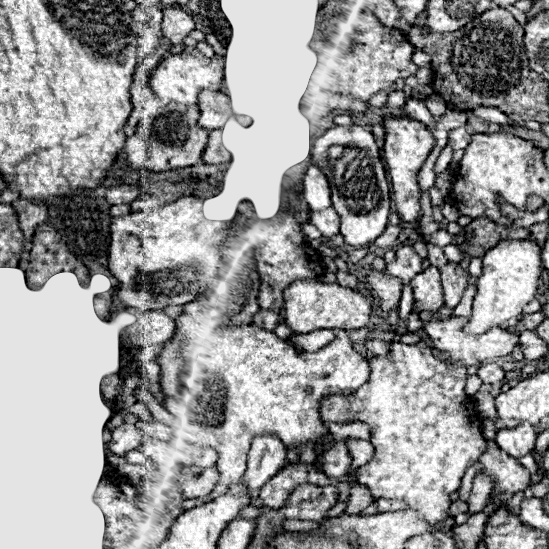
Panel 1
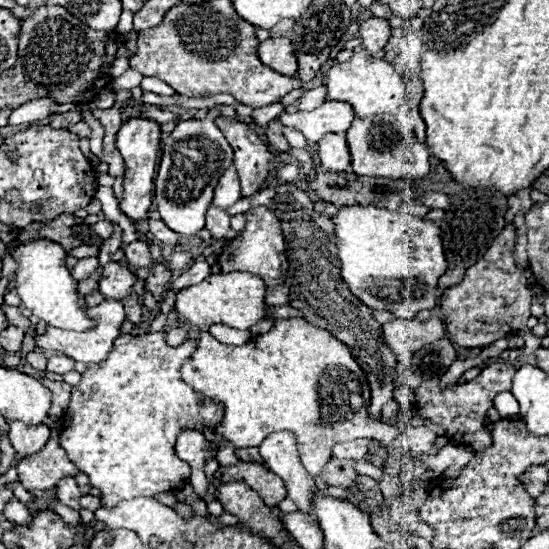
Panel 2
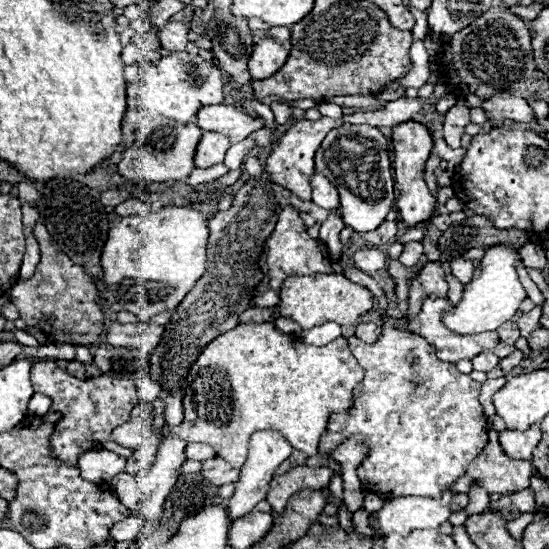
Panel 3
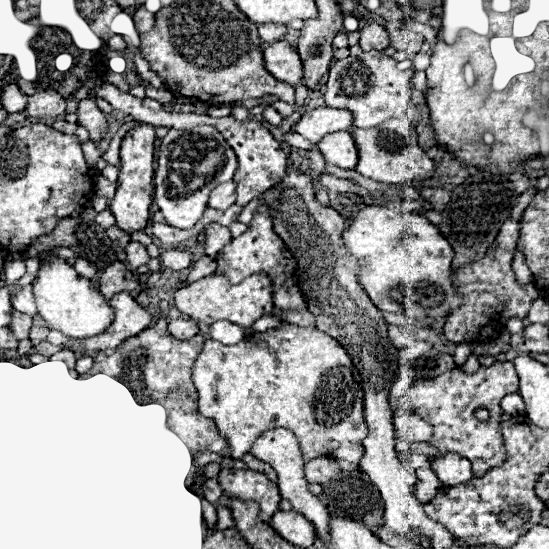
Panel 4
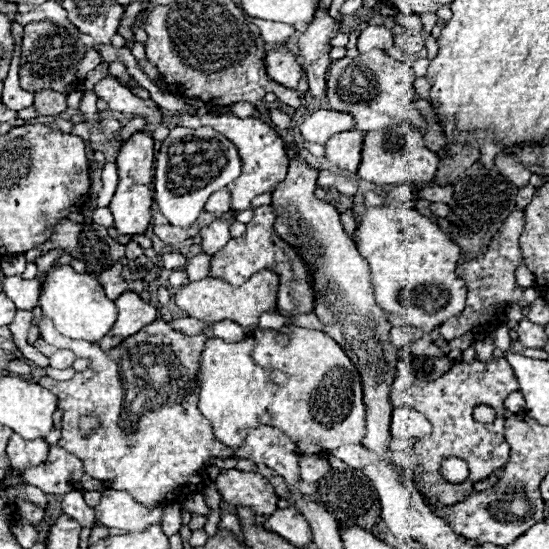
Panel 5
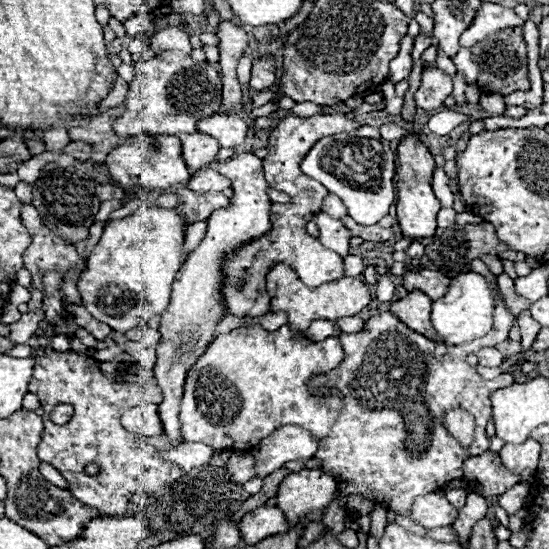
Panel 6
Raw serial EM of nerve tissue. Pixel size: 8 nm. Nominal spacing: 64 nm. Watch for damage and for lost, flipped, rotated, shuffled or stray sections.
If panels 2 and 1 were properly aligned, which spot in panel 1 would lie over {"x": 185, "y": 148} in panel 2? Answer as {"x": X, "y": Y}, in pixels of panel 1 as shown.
{"x": 360, "y": 154}

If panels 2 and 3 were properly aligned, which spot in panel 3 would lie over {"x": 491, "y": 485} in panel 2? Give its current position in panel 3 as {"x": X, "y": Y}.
{"x": 57, "y": 485}

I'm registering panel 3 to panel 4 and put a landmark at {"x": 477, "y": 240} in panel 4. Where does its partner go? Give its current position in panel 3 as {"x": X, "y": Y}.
{"x": 71, "y": 240}

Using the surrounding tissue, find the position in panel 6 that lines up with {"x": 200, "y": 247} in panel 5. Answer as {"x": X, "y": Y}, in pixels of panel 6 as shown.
{"x": 348, "y": 247}

